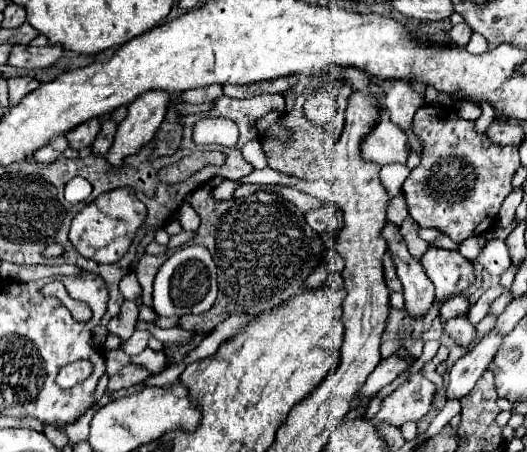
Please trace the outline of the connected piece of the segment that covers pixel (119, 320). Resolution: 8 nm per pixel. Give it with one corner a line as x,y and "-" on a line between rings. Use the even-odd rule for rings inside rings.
124,301
120,313
110,319
108,331
116,333
122,341
126,341
126,339
132,337
136,321
138,321
138,305
136,305
136,301

